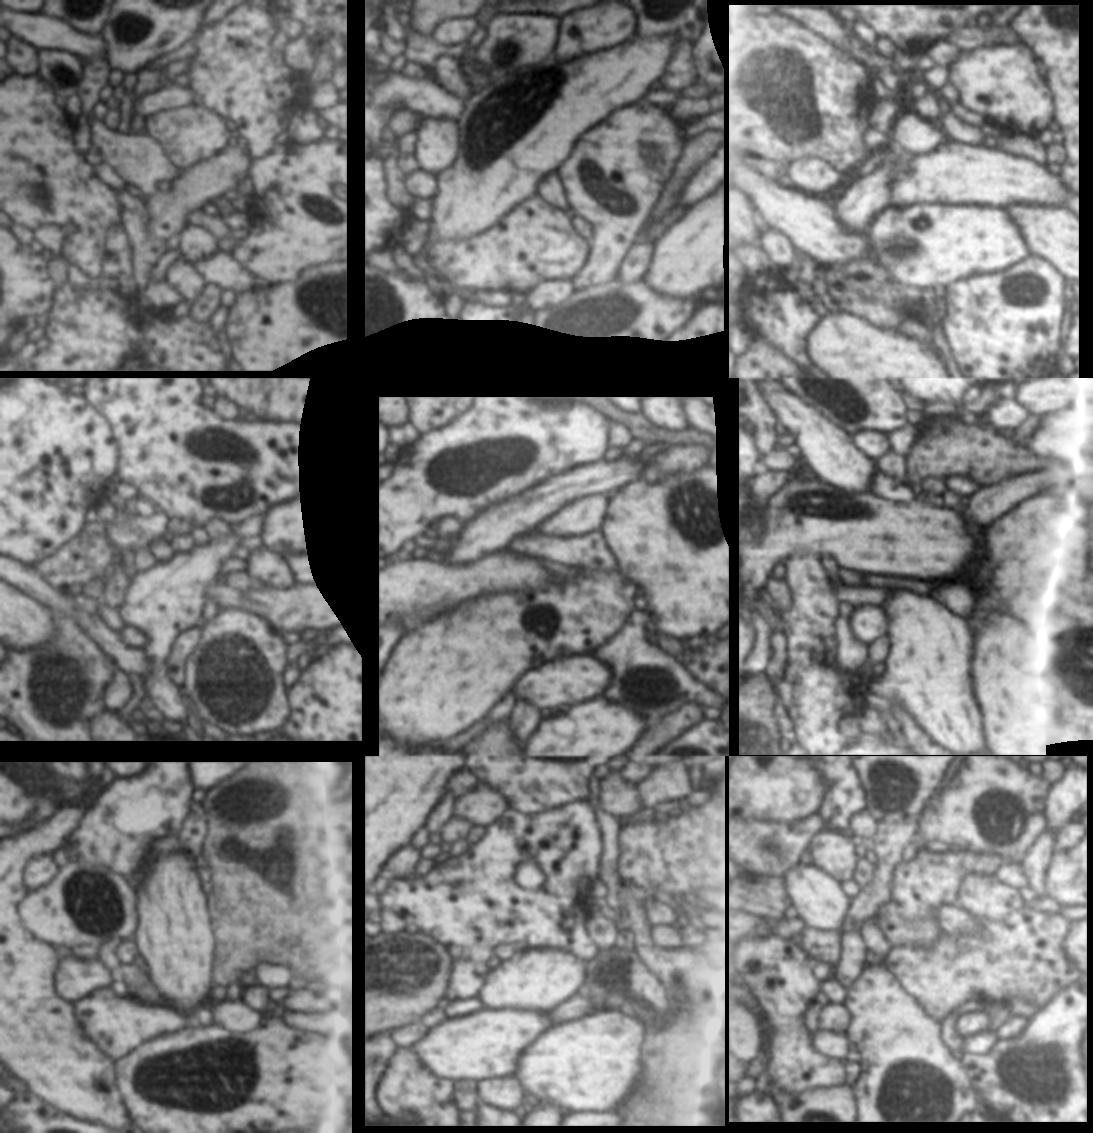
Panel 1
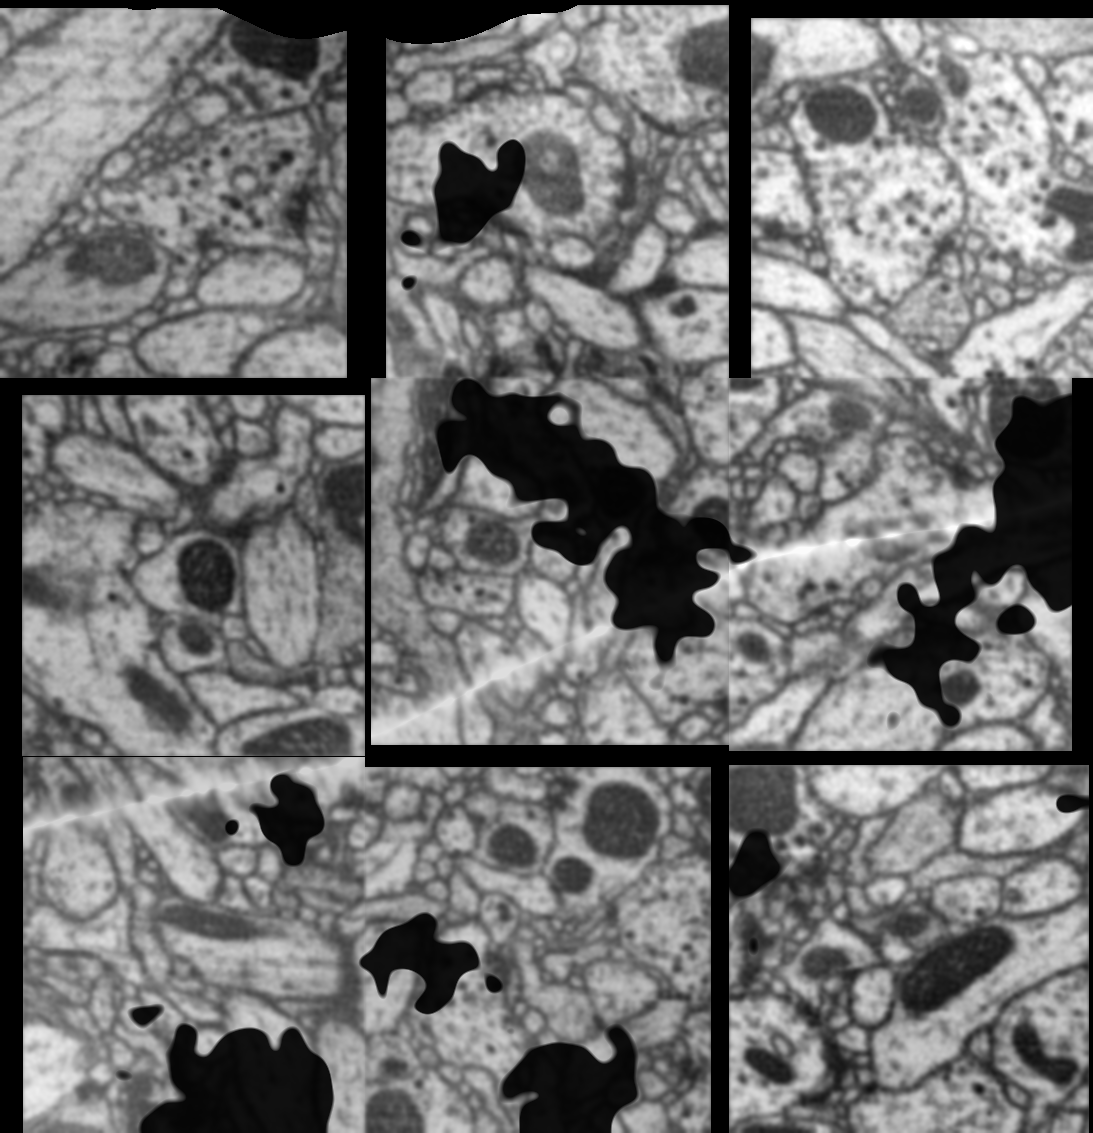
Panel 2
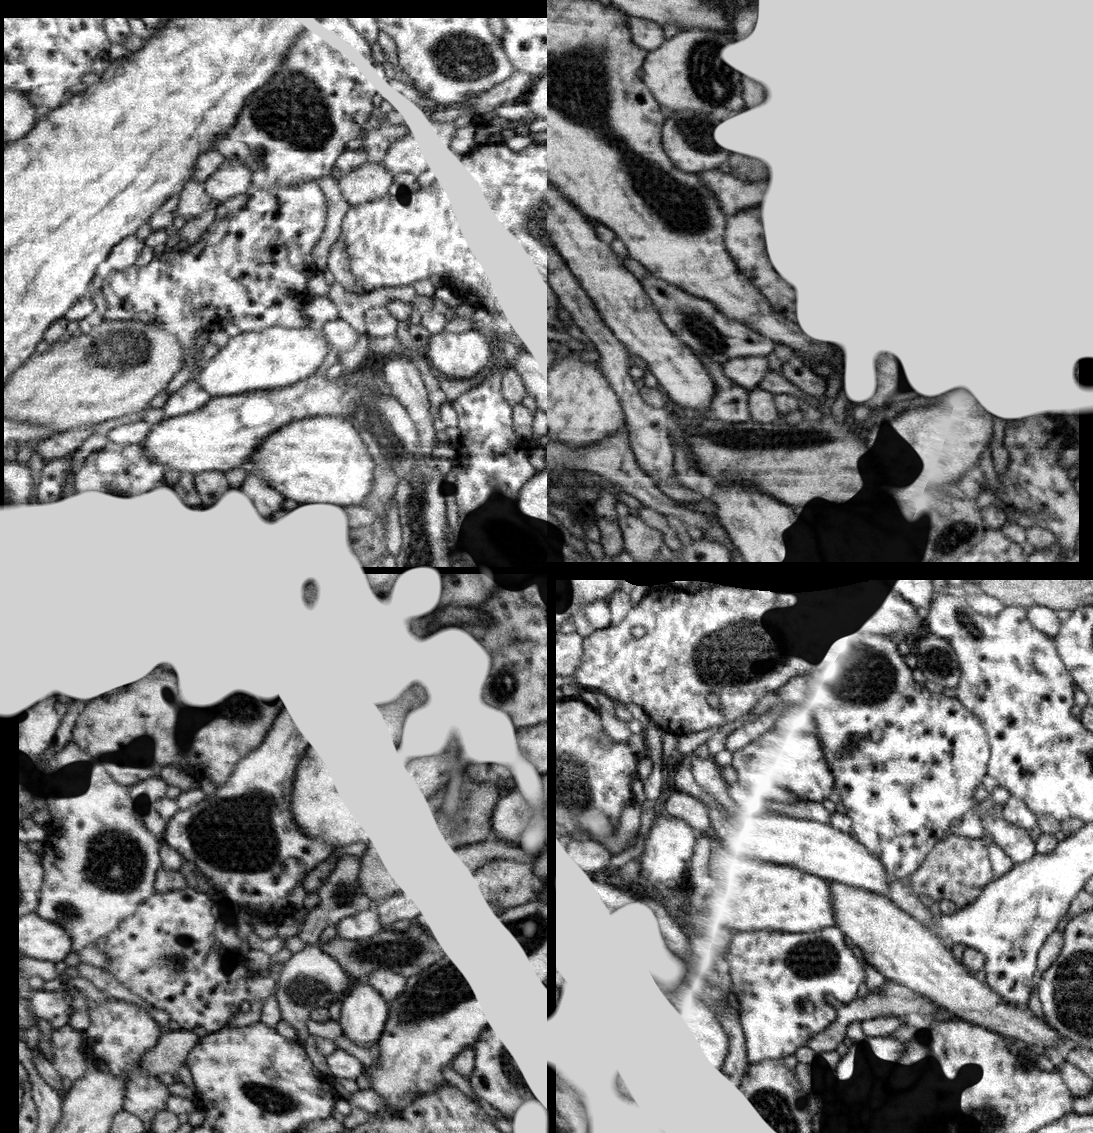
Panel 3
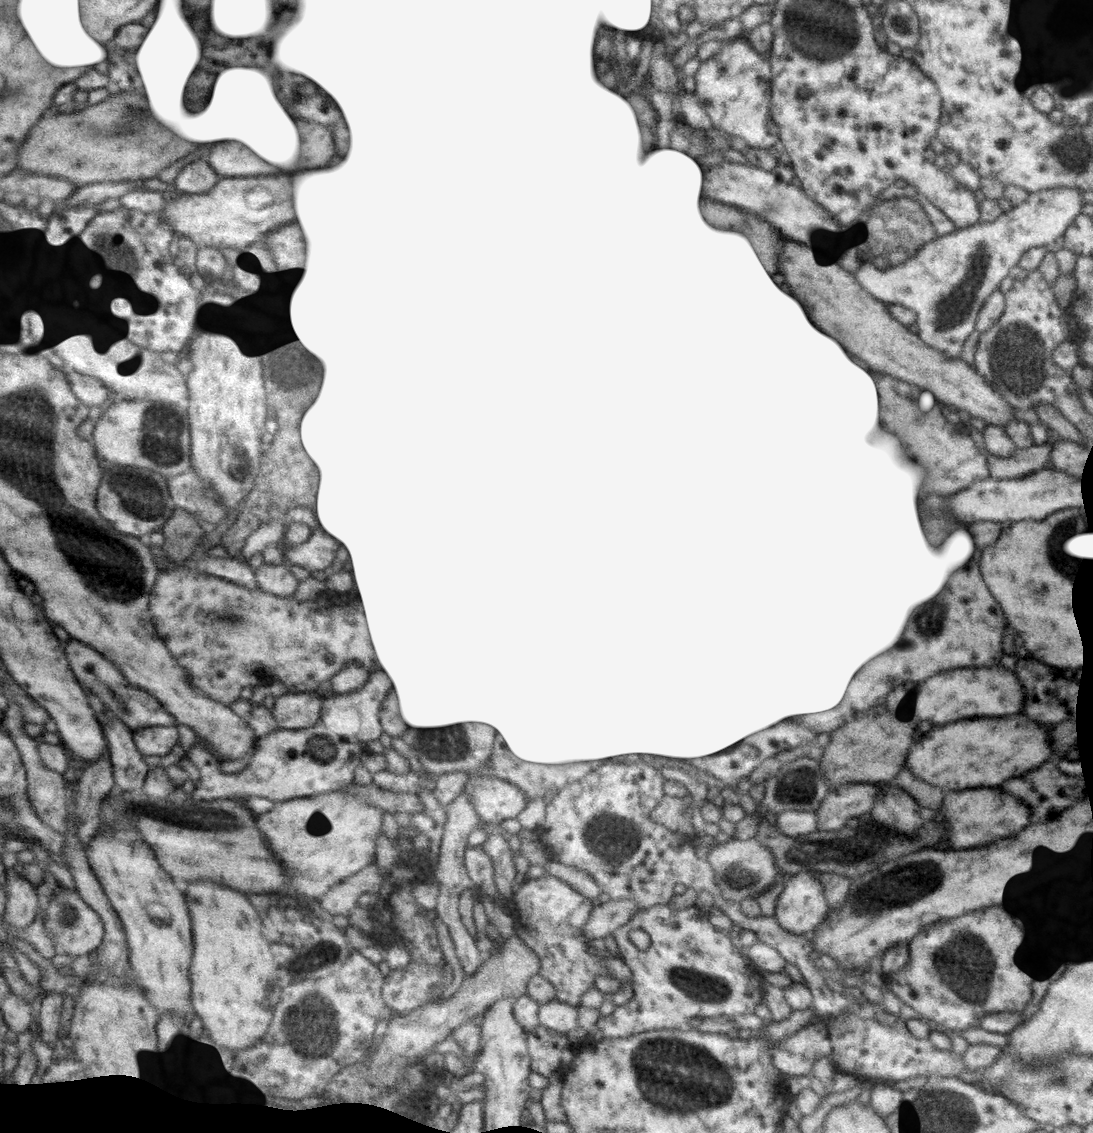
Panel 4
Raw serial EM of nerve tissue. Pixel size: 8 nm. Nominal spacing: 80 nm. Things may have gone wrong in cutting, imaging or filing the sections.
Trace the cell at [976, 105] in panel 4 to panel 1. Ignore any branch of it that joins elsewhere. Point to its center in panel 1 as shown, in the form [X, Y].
[196, 467]

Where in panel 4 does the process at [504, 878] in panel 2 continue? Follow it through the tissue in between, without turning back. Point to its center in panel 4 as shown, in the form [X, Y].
[498, 801]

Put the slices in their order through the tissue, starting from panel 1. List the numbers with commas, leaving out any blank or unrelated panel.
1, 2, 3, 4

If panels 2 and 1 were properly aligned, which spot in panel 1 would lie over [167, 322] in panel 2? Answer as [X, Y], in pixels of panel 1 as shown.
[457, 1021]

